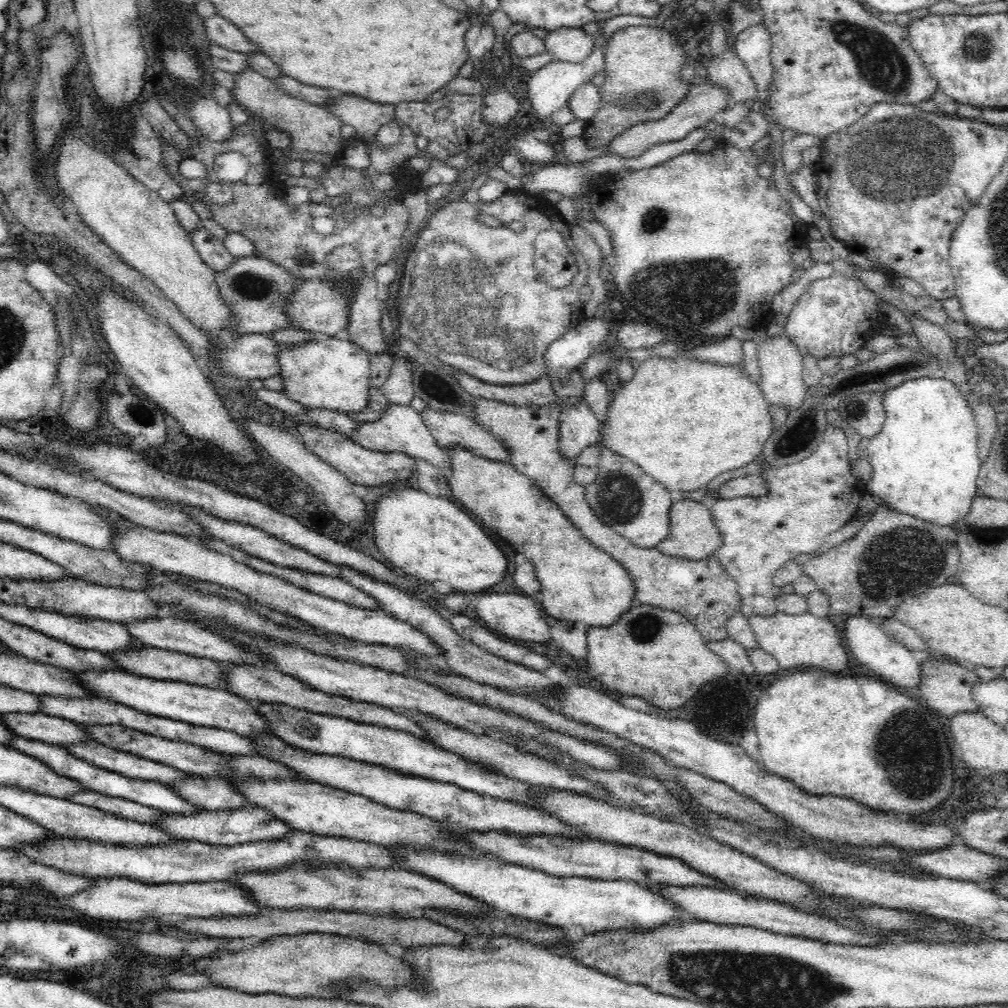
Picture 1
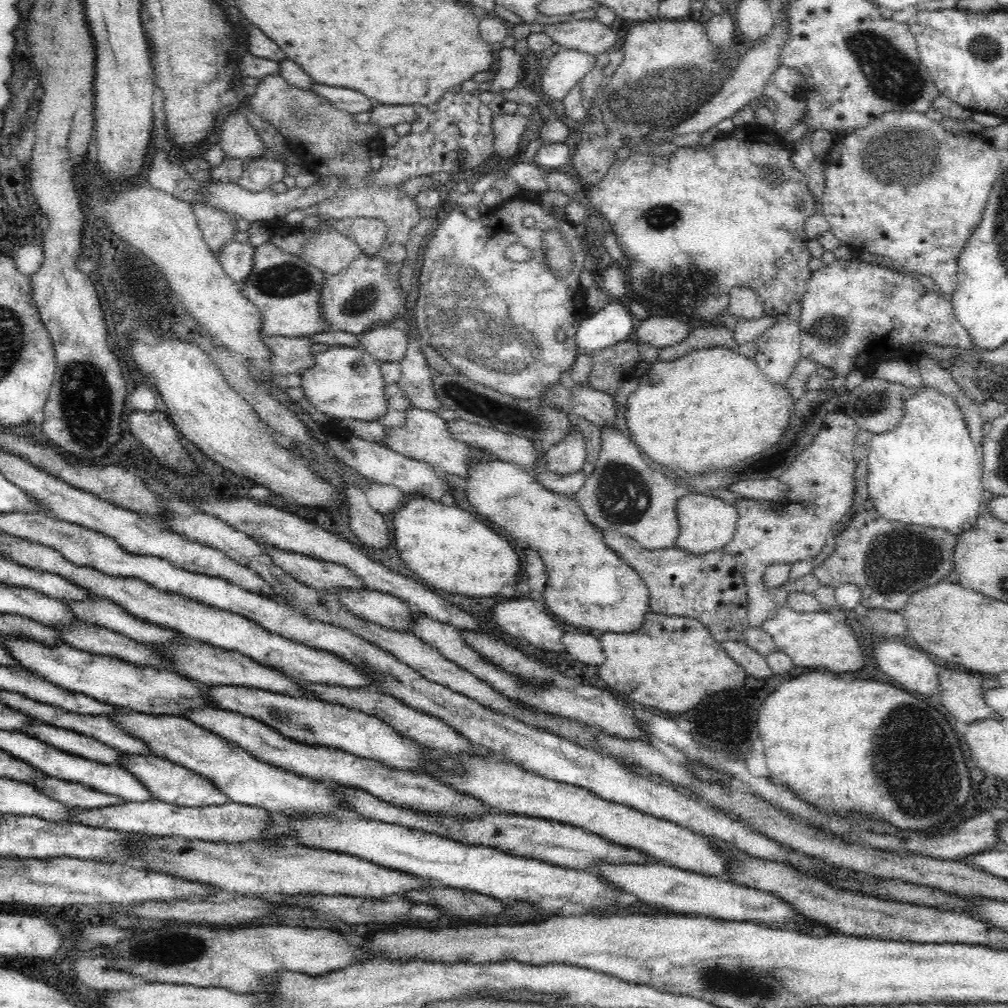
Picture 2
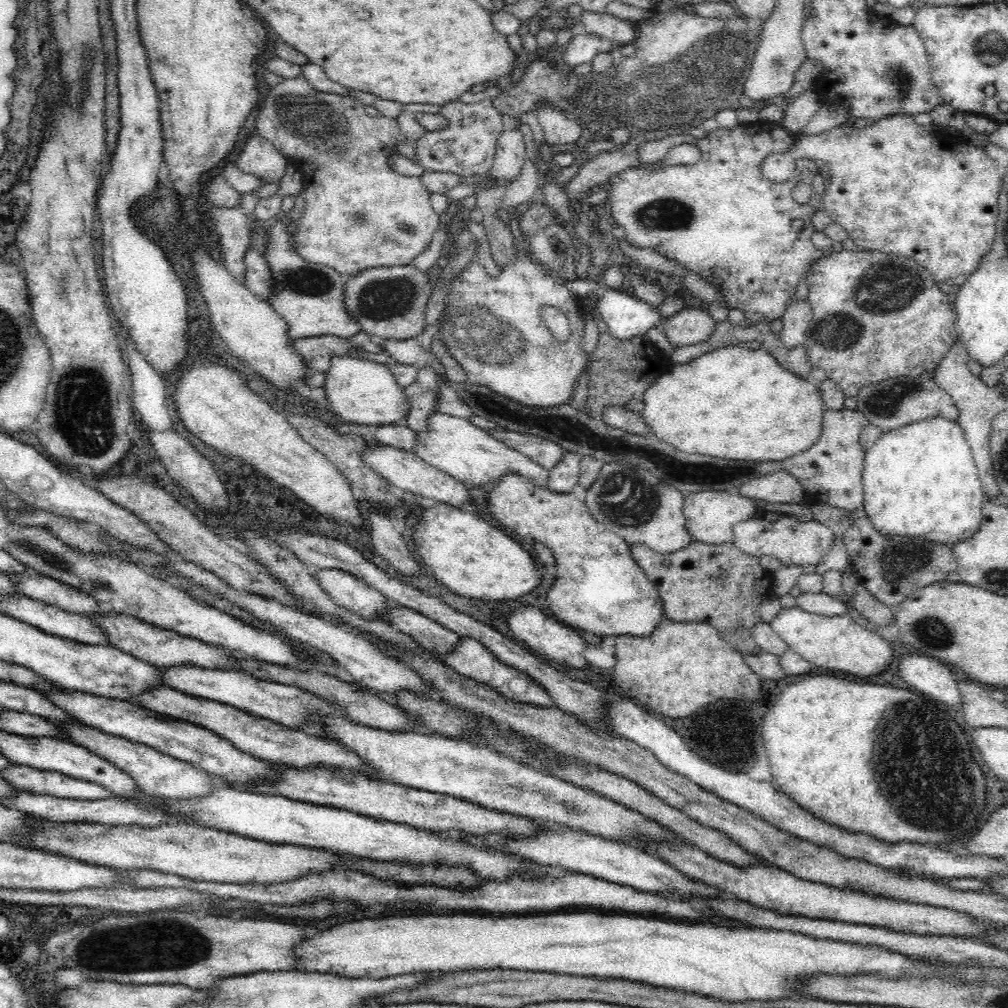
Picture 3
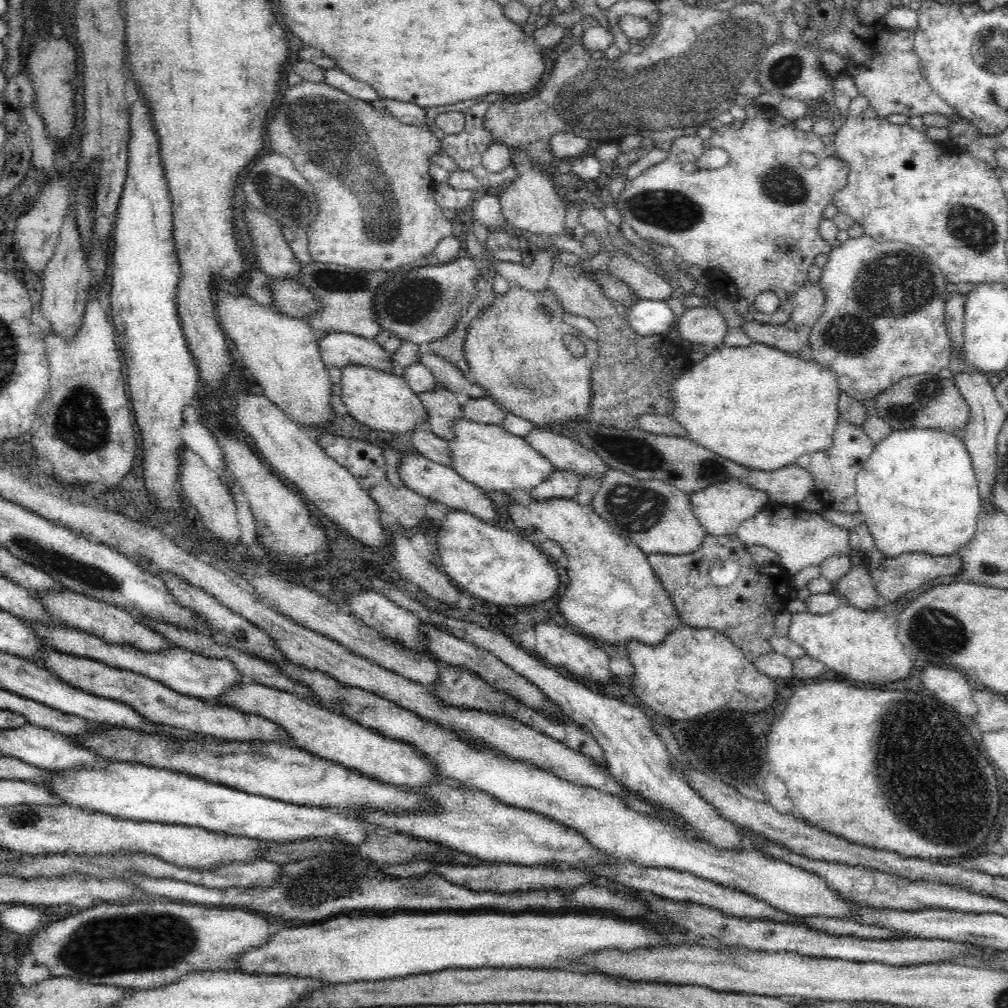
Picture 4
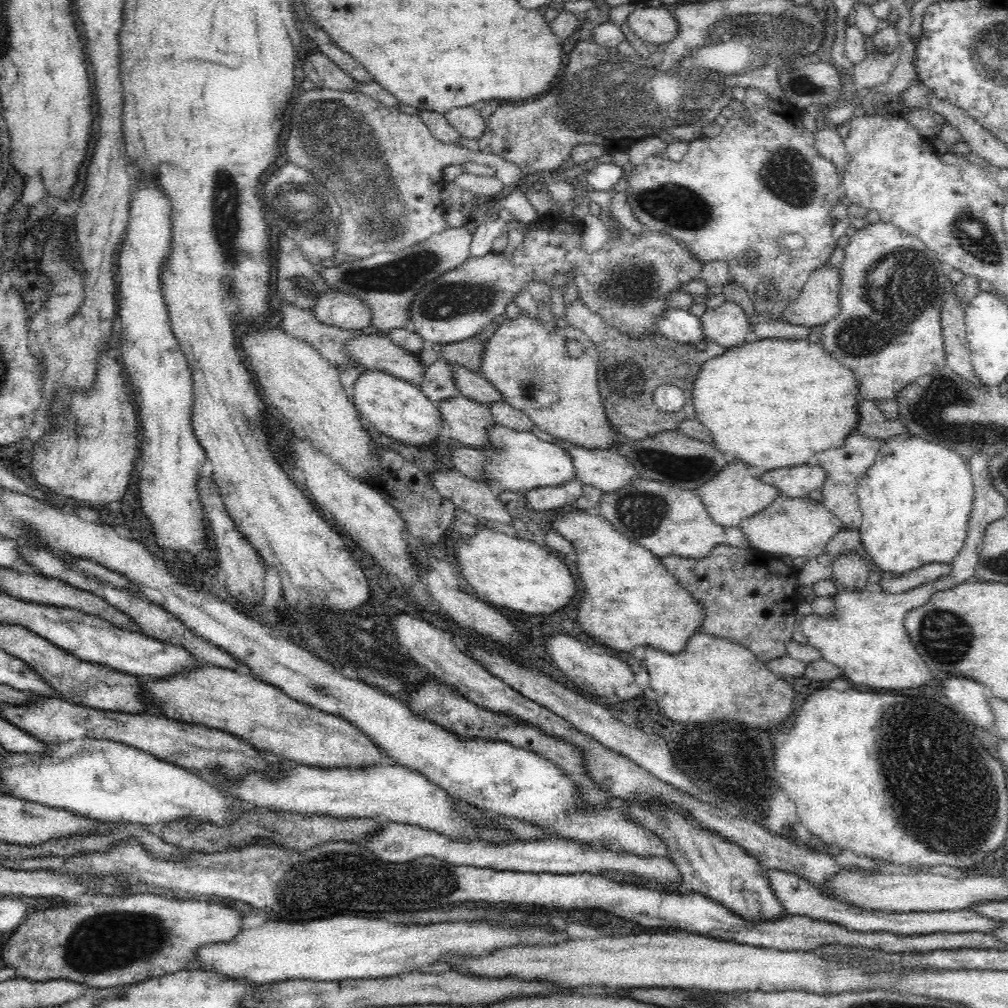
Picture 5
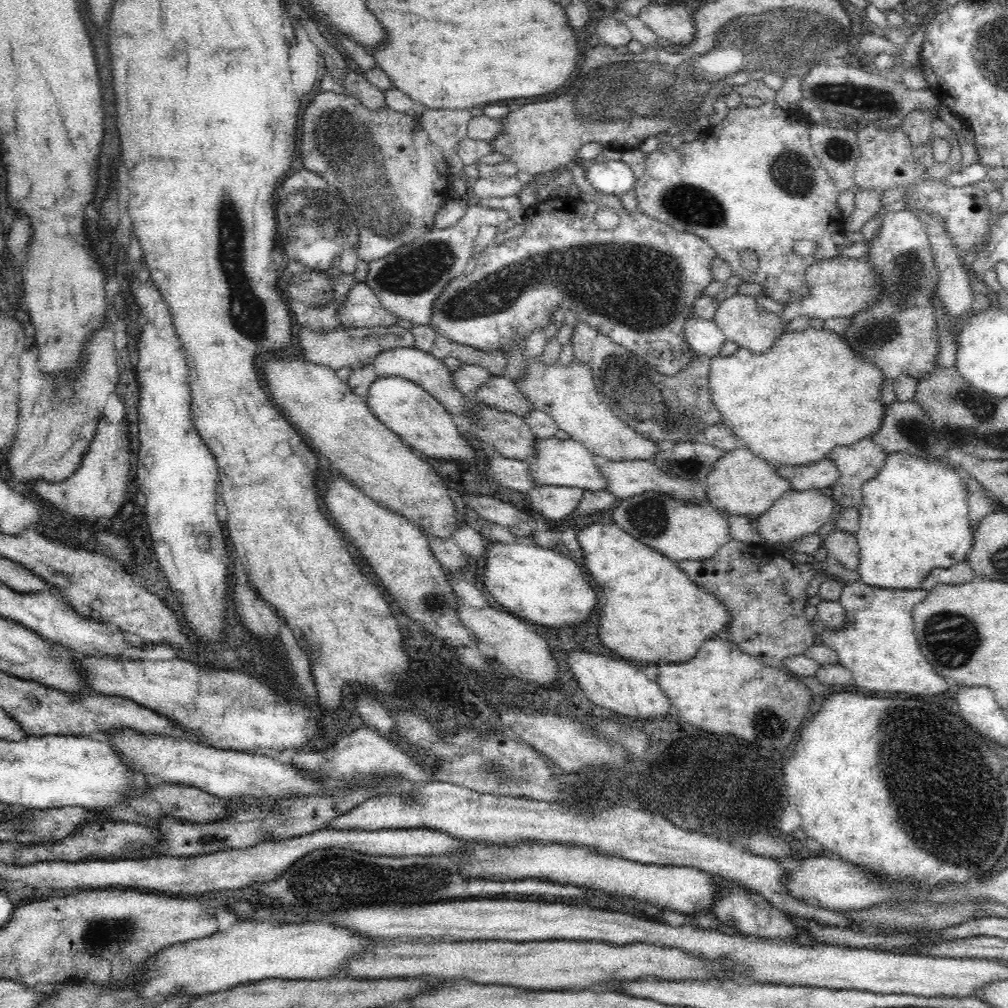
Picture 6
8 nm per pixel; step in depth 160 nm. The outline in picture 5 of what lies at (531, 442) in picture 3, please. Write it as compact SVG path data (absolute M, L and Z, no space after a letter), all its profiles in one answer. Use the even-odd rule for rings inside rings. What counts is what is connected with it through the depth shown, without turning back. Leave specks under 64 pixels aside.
M561 439L551 440L550 443L560 445L570 455L576 479L583 485L612 493L639 477L634 466L614 450L582 448Z

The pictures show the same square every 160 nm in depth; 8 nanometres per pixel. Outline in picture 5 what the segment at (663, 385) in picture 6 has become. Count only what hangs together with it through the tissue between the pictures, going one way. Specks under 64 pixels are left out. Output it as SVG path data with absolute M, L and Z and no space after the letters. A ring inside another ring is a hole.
M579 295L571 303L564 302L564 319L568 325L582 330L597 346L597 381L606 421L616 429L616 433L626 439L640 440L658 432L676 431L676 424L680 421L694 419L691 389L696 374L703 363L720 356L726 349L714 341L707 341L703 350L696 350L694 345L676 342L656 332L646 332L640 339L634 338L615 326L610 326L599 314L592 312L579 299ZM663 384L673 384L683 390L686 402L682 410L667 413L654 404L653 392Z

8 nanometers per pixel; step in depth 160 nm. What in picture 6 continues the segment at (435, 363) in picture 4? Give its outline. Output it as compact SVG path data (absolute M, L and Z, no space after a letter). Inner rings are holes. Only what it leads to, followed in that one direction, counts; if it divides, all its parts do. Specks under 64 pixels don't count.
M491 375L474 393L479 402L519 417L533 410L526 395L509 377Z

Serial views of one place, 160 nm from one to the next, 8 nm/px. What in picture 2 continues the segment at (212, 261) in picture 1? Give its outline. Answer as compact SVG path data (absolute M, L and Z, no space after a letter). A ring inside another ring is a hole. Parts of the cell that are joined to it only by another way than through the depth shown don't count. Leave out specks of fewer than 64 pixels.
M228 242L220 248L220 252L214 252L217 262L222 265L224 273L240 285L246 280L246 274L250 272L253 264L254 247L248 243Z

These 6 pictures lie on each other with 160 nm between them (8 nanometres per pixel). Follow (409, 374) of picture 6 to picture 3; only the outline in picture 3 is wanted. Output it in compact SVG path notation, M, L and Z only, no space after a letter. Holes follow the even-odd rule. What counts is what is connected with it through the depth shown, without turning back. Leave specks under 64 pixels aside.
M324 335L320 337L294 338L290 345L306 363L308 372L326 372L330 368L330 358L356 354L358 347L342 337Z

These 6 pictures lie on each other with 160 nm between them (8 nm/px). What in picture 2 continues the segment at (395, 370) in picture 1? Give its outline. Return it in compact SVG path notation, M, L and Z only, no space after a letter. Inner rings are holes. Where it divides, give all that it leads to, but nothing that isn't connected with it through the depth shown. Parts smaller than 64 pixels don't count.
M410 330L409 347L406 349L404 358L398 362L400 365L400 378L398 387L408 399L409 406L419 409L435 411L440 408L438 398L432 393L432 374L434 371L426 362L420 348L424 345L420 342L418 331Z

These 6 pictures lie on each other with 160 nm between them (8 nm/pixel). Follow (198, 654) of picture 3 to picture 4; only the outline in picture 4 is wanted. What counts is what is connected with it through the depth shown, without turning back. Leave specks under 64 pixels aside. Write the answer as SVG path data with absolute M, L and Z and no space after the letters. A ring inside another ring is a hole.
M62 589L53 593L38 593L37 597L46 607L46 611L53 616L55 622L66 622L73 629L86 631L96 635L106 643L112 645L130 645L140 651L163 651L170 647L176 647L169 638L162 636L153 628L150 628L140 618L129 614L125 608L108 605L104 601L87 597L82 593Z

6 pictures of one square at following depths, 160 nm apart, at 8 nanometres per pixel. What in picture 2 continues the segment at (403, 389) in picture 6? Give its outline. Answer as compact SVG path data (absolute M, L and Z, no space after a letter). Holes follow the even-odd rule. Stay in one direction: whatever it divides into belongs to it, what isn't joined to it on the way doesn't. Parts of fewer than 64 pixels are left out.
M329 346L326 350L314 353L314 366L306 368L300 374L304 398L316 410L327 414L332 422L342 418L354 418L356 420L374 421L374 418L380 418L386 412L386 397L384 397L384 381L378 369L378 363L372 358L371 354L366 353L362 346Z

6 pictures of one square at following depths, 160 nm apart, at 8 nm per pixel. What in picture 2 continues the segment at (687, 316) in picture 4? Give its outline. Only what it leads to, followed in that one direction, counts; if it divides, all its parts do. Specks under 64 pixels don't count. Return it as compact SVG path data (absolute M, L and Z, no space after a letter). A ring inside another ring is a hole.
M646 317L634 325L631 338L638 343L663 349L684 340L691 330L688 322L678 318Z

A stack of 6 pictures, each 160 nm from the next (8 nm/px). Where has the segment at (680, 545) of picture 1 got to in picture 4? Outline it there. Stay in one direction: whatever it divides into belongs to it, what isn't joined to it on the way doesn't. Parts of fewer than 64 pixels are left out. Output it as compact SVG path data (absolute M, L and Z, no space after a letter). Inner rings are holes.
M730 480L730 482L722 482L716 486L698 490L690 494L689 500L692 505L692 513L698 523L704 528L707 535L716 537L735 534L742 522L756 516L770 503L769 497L764 492L749 488L747 485L744 486L738 480Z

